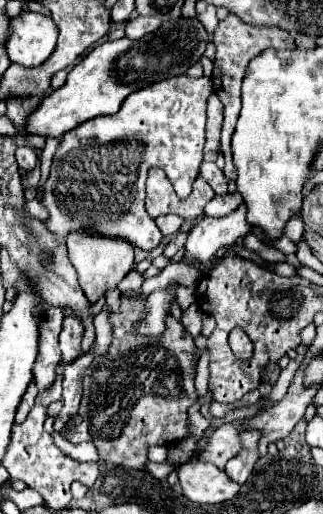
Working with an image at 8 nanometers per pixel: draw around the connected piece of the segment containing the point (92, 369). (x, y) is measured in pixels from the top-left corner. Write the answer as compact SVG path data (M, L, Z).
M127 291L121 293L121 313L111 313L113 323L113 343L109 347L109 353L103 357L97 357L83 375L83 399L79 407L79 415L83 421L77 427L65 427L63 437L71 443L89 441L97 447L97 453L103 461L129 467L129 469L141 469L145 471L145 465L149 463L147 451L153 445L171 445L173 441L185 439L189 435L187 431L187 419L189 419L189 407L199 401L197 389L195 389L195 373L197 373L197 347L193 343L193 337L185 331L185 327L177 319L167 321L167 329L161 337L133 337L133 321L141 317L141 305L143 301L135 301L139 291Z

